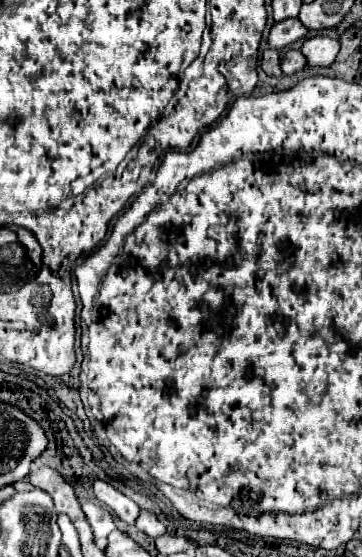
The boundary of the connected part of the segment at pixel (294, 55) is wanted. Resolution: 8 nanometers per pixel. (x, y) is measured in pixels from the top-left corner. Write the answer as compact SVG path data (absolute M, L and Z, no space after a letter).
M287 50L285 58L281 62L281 68L283 68L283 74L293 74L299 68L303 68L305 64L307 64L307 60L305 60L301 50Z

